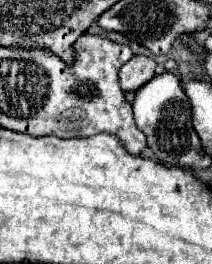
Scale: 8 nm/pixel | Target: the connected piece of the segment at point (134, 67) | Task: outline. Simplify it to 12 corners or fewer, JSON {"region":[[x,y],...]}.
{"region":[[132,56],[120,68],[122,90],[136,92],[154,76],[156,62]]}

